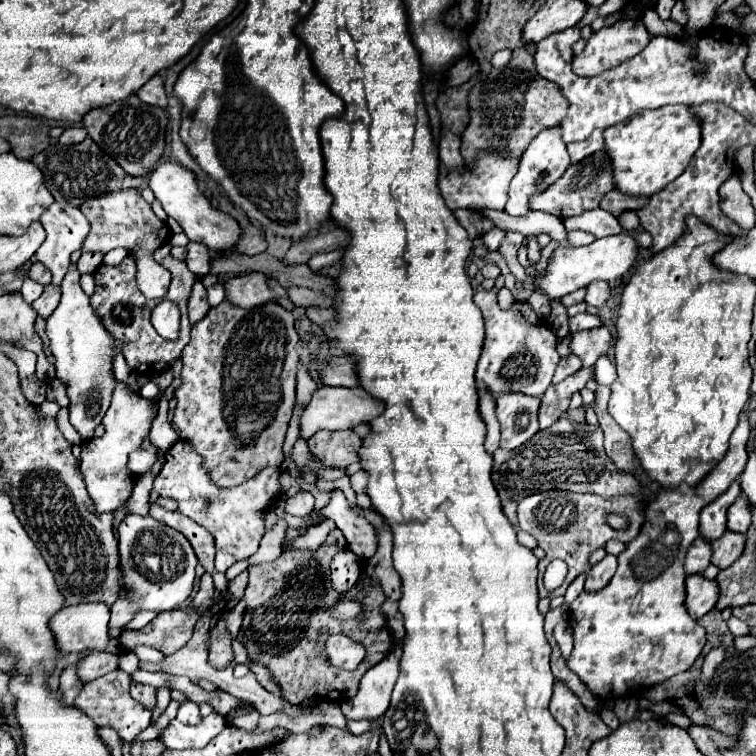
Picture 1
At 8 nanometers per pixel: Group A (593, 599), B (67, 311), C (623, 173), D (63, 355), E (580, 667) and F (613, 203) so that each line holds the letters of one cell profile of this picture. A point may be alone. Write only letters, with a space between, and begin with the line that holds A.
A E
B D
C
F

